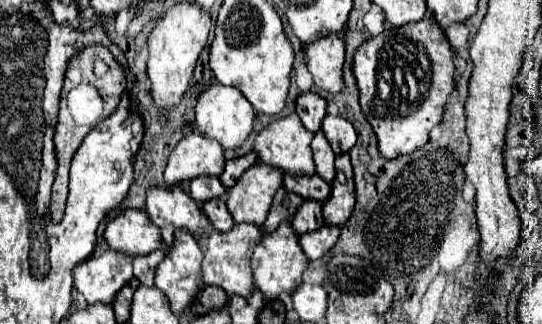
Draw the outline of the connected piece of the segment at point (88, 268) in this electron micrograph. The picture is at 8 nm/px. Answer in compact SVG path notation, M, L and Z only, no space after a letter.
M112 249L104 251L102 255L86 259L74 271L74 285L76 285L78 293L82 293L86 297L88 305L96 305L96 303L112 305L120 287L124 287L124 283L128 283L130 279L132 279L132 259L128 255L120 255Z

